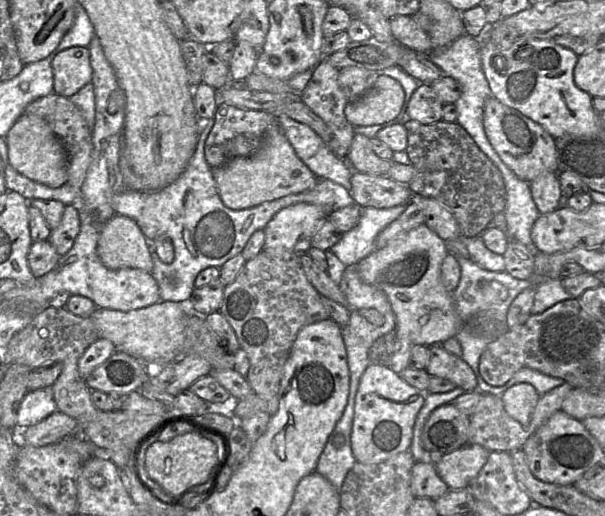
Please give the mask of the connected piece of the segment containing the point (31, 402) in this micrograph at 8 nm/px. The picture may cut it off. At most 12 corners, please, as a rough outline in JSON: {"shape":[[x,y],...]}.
{"shape":[[52,386],[28,391],[16,427],[36,425],[56,411]]}

